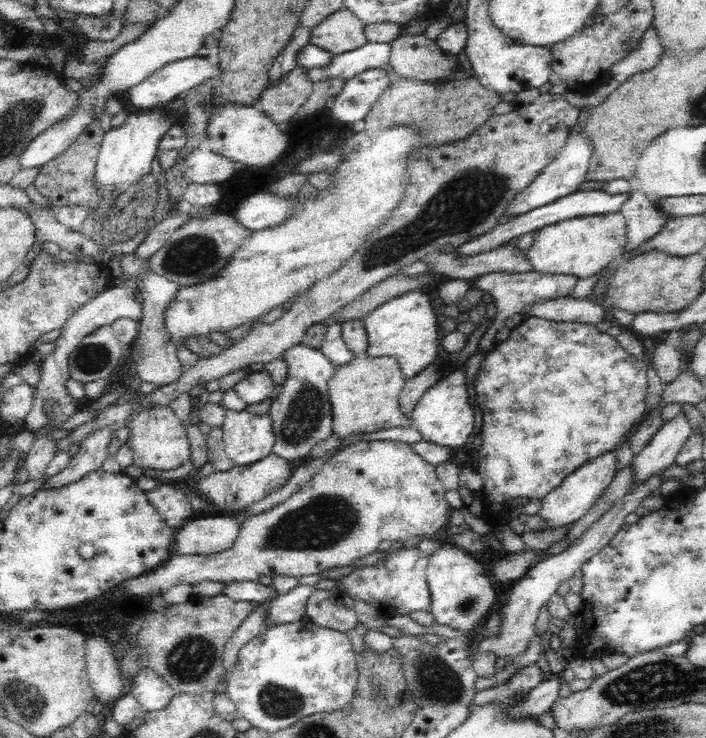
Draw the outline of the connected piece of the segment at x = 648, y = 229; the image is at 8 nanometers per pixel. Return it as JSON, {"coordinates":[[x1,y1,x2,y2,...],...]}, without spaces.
{"coordinates":[[642,191,630,192,619,211,626,219,628,242,618,257,623,257,627,252,637,249,641,244,656,236,668,222,668,218,662,216,654,206,654,201]]}

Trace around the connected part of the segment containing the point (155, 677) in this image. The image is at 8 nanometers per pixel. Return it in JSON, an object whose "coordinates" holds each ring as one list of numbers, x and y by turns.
{"coordinates":[[146,667,135,674,126,692,136,698,146,713,166,708,176,694,173,688,160,678,160,675]]}

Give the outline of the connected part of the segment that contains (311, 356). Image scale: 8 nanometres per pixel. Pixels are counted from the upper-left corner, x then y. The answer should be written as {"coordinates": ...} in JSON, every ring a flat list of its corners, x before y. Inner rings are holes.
{"coordinates":[[296,344,282,354,288,363,288,378,282,384,280,395,271,402,268,415,272,417,274,442,272,452,291,464,303,462,318,442,333,435,333,412,329,399,328,383,334,376,334,365,321,349]]}

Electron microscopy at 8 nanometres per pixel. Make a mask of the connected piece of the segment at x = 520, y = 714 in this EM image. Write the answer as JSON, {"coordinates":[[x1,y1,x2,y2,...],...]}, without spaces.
{"coordinates":[[552,674,548,680,542,680,538,686,530,689,527,695,508,712,510,718,530,718,540,716,547,712,552,703,557,699,560,690,558,675]]}

